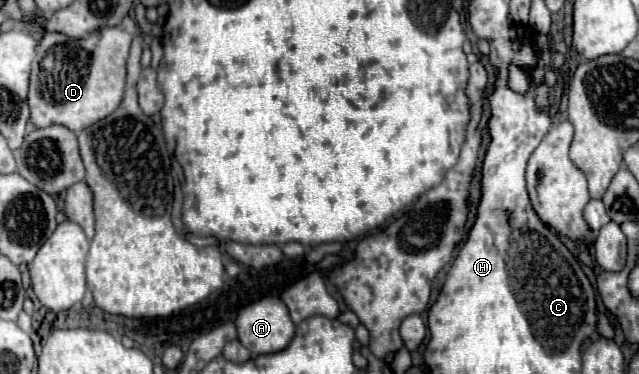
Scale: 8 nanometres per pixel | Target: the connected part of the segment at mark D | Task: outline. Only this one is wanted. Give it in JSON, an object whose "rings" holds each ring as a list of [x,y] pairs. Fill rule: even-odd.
{"rings":[[[125,17],[121,25],[93,31],[85,39],[45,33],[37,45],[37,57],[31,69],[31,123],[35,127],[65,125],[73,133],[81,133],[85,127],[109,117],[123,99],[125,63],[137,31],[137,23],[131,17]]]}

